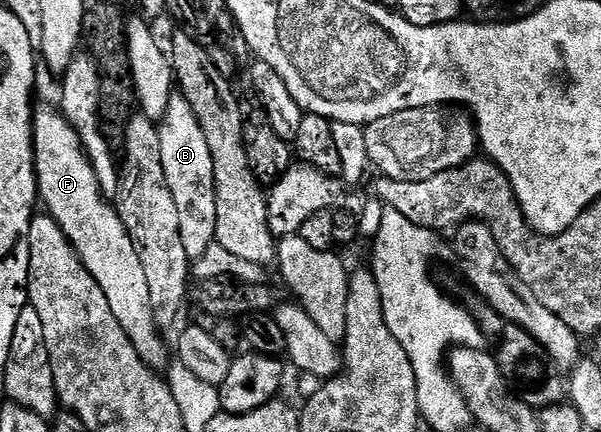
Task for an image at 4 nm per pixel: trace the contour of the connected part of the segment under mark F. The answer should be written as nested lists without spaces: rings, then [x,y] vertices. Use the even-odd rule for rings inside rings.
[[[57,109],[42,110],[32,118],[32,149],[34,152],[34,172],[38,176],[38,196],[41,205],[46,205],[45,213],[58,223],[58,227],[66,239],[78,253],[79,260],[88,268],[95,283],[100,287],[106,301],[112,308],[112,316],[121,322],[127,337],[134,343],[137,353],[150,354],[154,350],[153,342],[157,340],[159,329],[154,320],[154,305],[148,296],[148,280],[144,276],[144,268],[134,248],[134,241],[129,238],[124,224],[121,222],[113,205],[103,194],[96,172],[82,151],[82,142],[78,133],[67,124]]]

